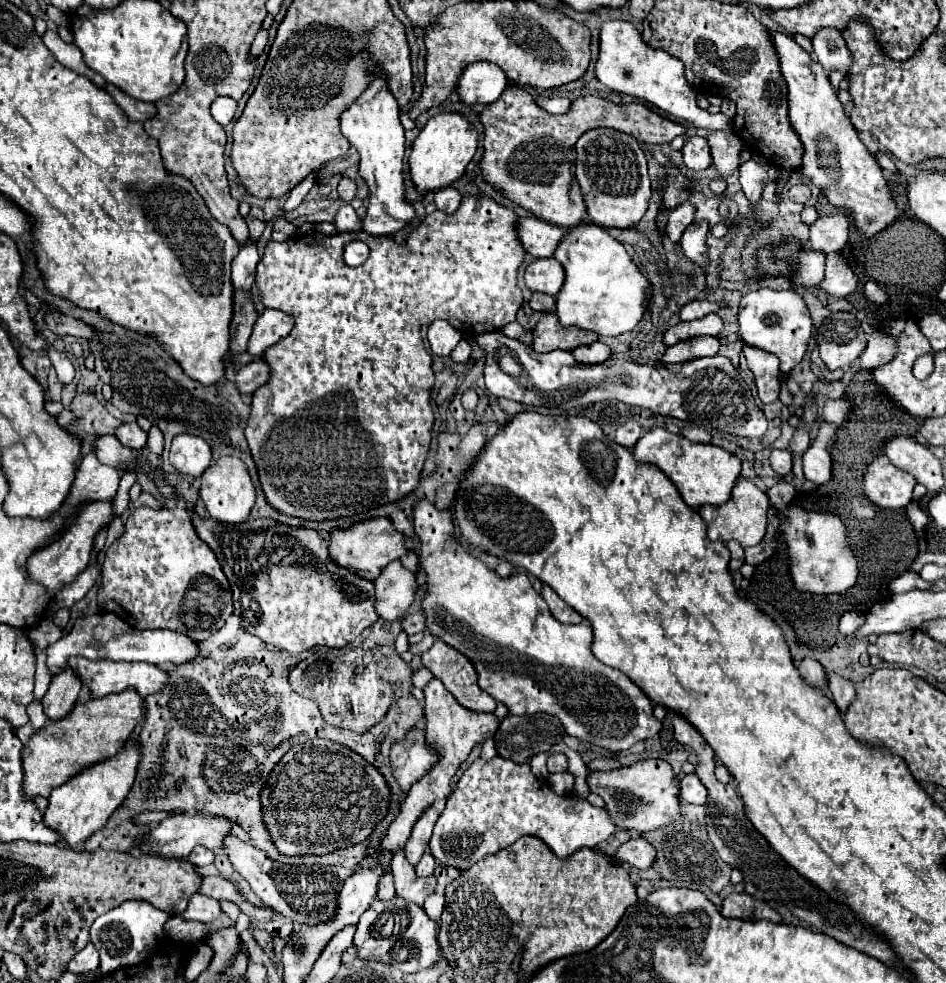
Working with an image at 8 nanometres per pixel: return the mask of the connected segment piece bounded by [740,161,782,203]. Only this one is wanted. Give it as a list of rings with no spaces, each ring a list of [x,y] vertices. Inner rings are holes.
[[[744,161],[740,165],[740,185],[746,193],[750,203],[758,203],[762,197],[762,185],[766,179],[778,181],[782,177],[780,169],[776,165],[768,163],[768,169],[756,161]]]

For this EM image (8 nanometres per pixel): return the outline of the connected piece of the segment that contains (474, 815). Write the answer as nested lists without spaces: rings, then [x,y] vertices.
[[[478,757],[464,771],[464,775],[458,781],[458,789],[446,801],[446,809],[436,821],[434,835],[430,839],[430,849],[432,849],[434,859],[440,865],[468,869],[474,863],[478,863],[484,855],[498,853],[500,849],[512,845],[522,835],[540,837],[554,851],[554,855],[562,859],[562,857],[572,855],[580,847],[596,847],[598,843],[606,841],[612,833],[614,833],[614,825],[608,819],[606,809],[592,807],[586,799],[578,799],[576,795],[562,797],[554,793],[548,781],[532,775],[530,765],[516,765],[514,761],[504,761],[502,757],[494,757],[490,761]]]

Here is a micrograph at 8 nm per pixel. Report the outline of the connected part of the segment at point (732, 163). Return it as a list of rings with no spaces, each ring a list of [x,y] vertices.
[[[714,131],[708,137],[716,173],[724,179],[738,171],[740,165],[740,137],[732,131]]]

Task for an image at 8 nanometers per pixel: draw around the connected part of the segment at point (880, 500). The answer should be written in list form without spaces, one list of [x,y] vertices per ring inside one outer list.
[[[880,455],[864,469],[864,495],[882,509],[902,509],[912,501],[916,479],[896,469],[886,455]]]

